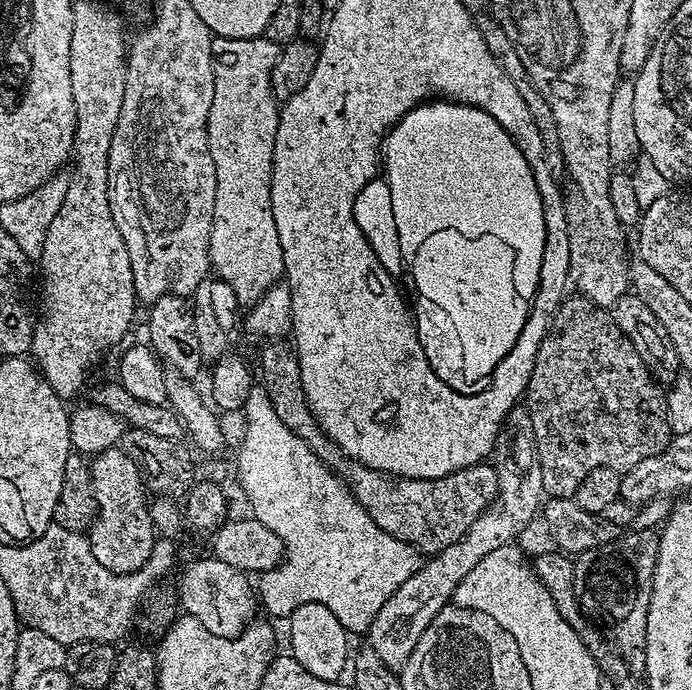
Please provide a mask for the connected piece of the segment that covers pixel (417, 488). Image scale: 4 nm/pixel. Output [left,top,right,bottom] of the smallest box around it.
[260,342,498,554]

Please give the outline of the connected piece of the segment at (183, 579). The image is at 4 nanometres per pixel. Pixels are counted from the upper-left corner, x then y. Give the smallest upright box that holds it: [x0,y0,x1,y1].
[180,558,258,638]

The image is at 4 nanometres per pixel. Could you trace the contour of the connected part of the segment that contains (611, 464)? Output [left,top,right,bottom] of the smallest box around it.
[526,296,672,498]

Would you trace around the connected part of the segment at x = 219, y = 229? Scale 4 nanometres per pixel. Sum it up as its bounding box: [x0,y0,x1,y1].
[208,38,284,306]

